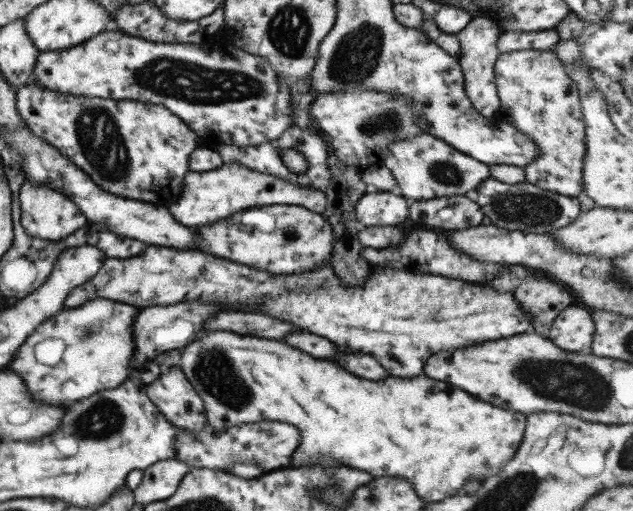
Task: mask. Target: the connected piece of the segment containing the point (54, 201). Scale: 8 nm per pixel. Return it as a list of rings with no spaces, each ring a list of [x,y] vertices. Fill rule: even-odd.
[[[25,181],[18,191],[20,203],[20,224],[27,235],[46,241],[60,241],[70,233],[76,232],[86,223],[85,217],[77,206],[61,193],[42,184]]]

